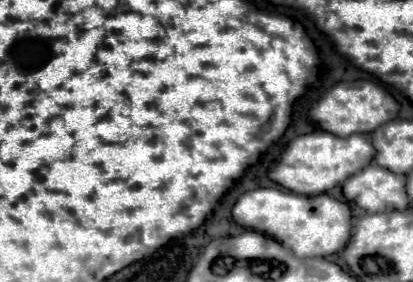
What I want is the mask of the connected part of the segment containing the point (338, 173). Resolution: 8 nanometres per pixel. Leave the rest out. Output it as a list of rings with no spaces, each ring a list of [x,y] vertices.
[[[314,131],[308,135],[300,135],[288,143],[282,157],[270,169],[270,179],[282,185],[288,191],[300,195],[320,195],[338,185],[342,185],[352,175],[360,173],[374,159],[376,149],[368,135],[352,135],[352,137],[336,137],[328,131]]]

